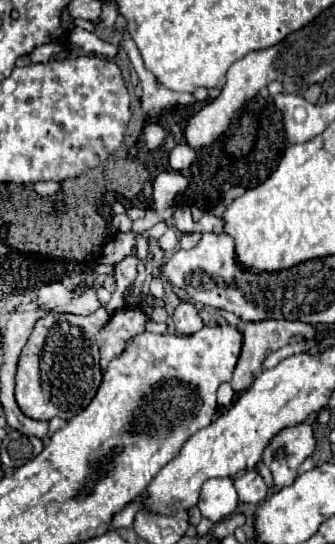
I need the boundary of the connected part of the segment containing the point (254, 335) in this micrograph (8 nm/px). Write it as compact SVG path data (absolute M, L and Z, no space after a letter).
M263 320L263 322L247 322L243 324L243 350L239 356L239 362L235 366L235 374L231 380L231 386L235 392L243 392L251 386L251 382L261 374L261 364L267 358L267 354L279 350L281 346L287 346L295 340L305 340L305 338L315 338L315 328L311 324L303 324L299 320L289 322L289 320Z

